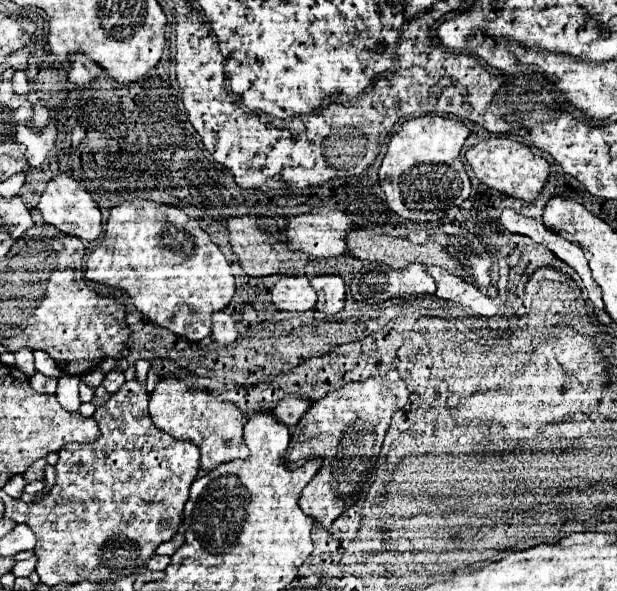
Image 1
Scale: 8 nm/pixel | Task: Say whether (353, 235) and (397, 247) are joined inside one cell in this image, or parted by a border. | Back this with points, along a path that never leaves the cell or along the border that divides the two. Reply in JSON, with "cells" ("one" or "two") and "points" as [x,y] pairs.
{"cells":"one","points":[[375,243]]}

